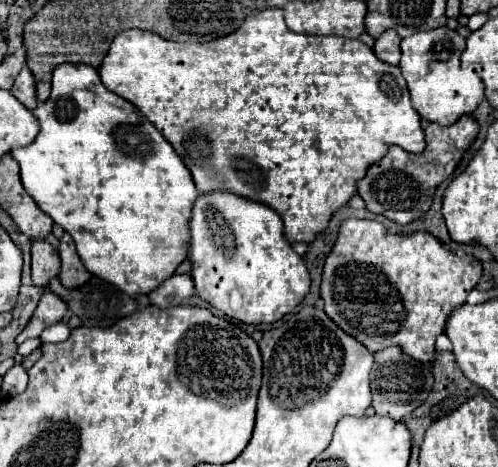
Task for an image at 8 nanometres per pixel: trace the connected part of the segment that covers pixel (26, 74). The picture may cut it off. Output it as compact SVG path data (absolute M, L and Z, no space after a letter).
M27 66L21 68L13 88L11 88L13 96L17 96L19 102L23 102L27 108L35 108L37 106L37 94L35 94L35 78L31 74L31 70Z

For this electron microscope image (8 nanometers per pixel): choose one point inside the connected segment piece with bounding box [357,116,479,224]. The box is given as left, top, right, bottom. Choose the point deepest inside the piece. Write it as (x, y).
(400, 186)

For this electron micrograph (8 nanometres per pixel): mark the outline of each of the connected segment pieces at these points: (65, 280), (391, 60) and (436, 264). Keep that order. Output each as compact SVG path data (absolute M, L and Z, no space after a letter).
M65 232L63 238L59 240L59 256L61 256L61 272L59 272L59 280L65 288L77 288L83 286L91 274L87 272L87 268L81 264L77 250L75 250L75 242L73 238Z
M385 30L377 38L377 42L373 46L373 52L379 60L385 60L387 64L399 64L399 58L401 58L399 42L401 42L401 38L397 36L395 30Z
M343 220L339 226L337 240L325 260L321 298L325 302L325 312L341 330L357 338L371 352L383 350L387 346L401 346L405 354L433 366L435 362L435 338L443 334L449 312L463 304L469 292L481 278L481 262L473 256L459 258L449 252L433 234L413 232L413 234L389 234L389 230L375 220Z

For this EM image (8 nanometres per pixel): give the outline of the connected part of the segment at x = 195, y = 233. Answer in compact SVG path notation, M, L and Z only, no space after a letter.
M215 190L199 194L191 220L189 220L189 260L191 260L191 276L195 282L195 292L201 300L221 310L225 316L245 322L245 324L273 324L283 314L291 312L309 292L309 272L305 268L303 258L293 252L291 244L283 236L283 222L275 210L269 206L245 200L229 190Z

